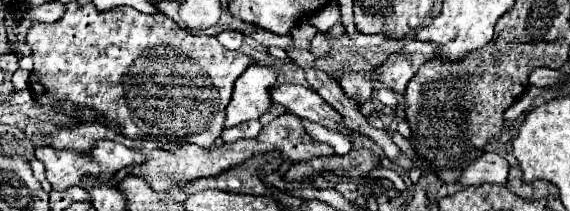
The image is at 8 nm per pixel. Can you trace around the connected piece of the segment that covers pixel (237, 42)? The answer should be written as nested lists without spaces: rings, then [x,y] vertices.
[[[220,32],[216,38],[228,50],[240,50],[240,46],[244,42],[244,36],[240,32]]]

